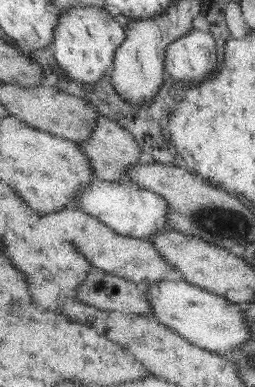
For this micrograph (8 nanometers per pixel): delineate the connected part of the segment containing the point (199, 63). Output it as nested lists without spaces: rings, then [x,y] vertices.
[[[193,29],[165,51],[164,70],[186,83],[202,81],[217,66],[217,44],[207,31]]]

